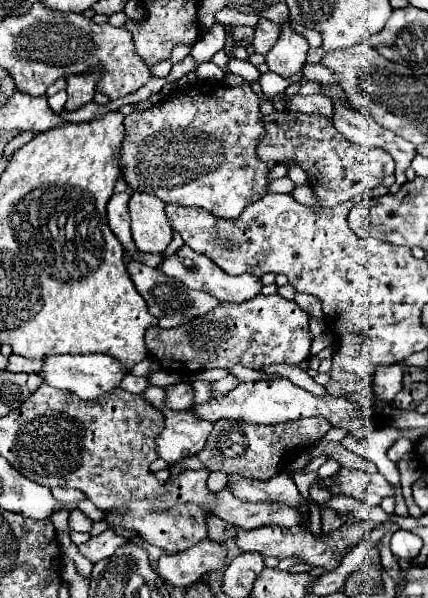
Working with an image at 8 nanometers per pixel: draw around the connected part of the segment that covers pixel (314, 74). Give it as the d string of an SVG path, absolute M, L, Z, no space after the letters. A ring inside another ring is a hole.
M316 63L316 65L304 65L302 73L304 73L304 77L306 77L306 79L310 79L310 81L316 81L316 83L322 83L322 85L336 83L336 77L334 77L334 73L332 73L328 67L320 65L320 63Z

